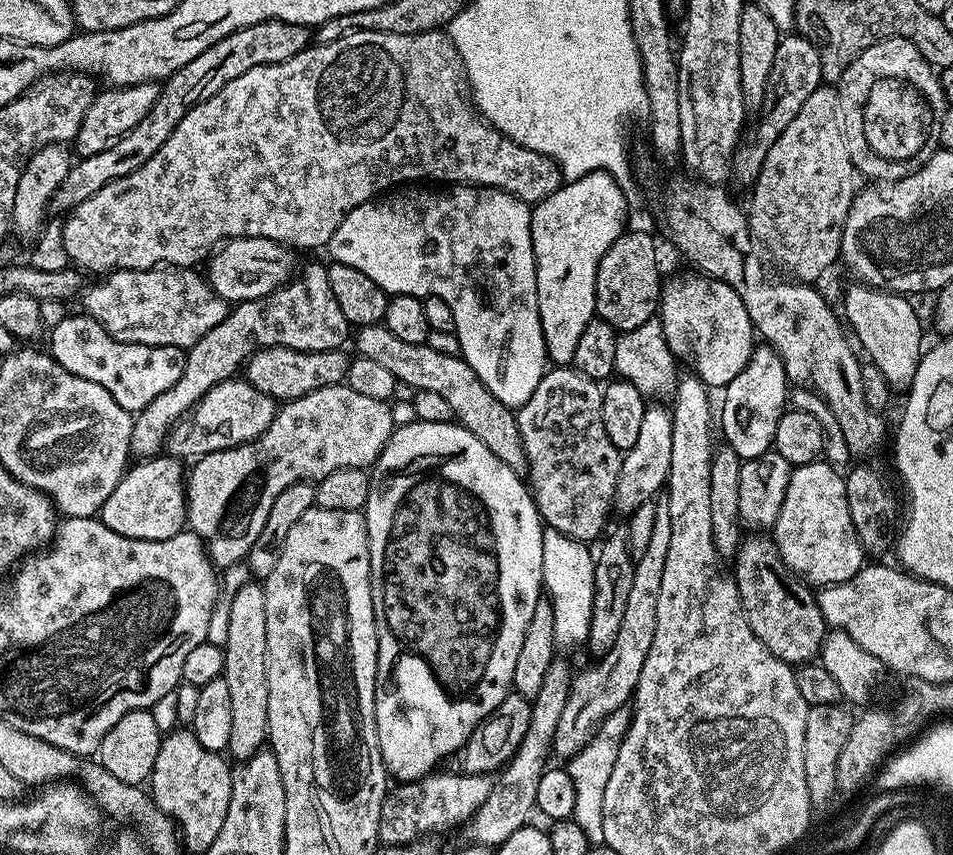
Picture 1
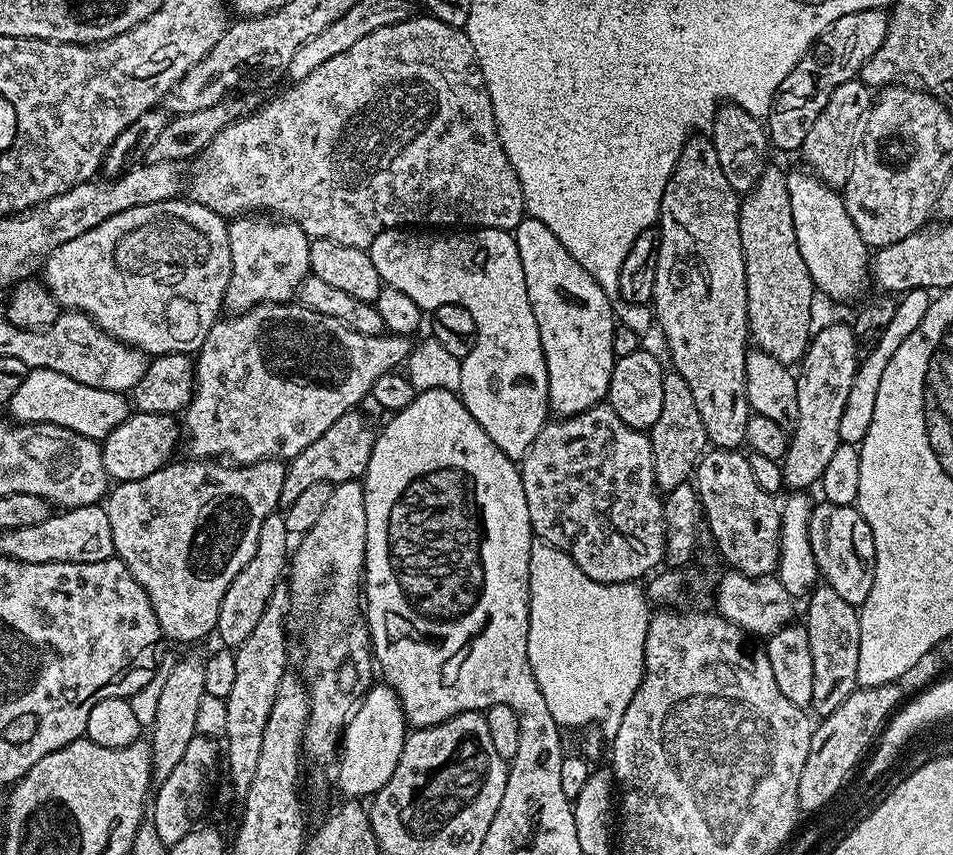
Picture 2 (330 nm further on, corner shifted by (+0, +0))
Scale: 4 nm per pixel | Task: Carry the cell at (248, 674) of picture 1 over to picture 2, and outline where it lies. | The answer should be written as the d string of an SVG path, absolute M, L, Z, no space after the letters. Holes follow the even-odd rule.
M279 511L272 512L262 522L262 530L258 530L258 546L254 550L254 558L242 566L242 570L230 582L226 594L222 598L222 606L218 610L218 622L214 629L220 635L219 643L224 646L239 646L258 626L258 618L266 610L270 602L270 594L274 594L276 585L281 583L283 574L290 564L290 534L286 530L286 522Z

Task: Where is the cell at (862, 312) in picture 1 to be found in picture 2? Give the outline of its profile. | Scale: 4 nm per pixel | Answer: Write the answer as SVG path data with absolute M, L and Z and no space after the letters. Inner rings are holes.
M804 172L787 173L790 210L802 262L806 262L806 270L810 270L812 283L819 291L821 288L836 300L852 300L870 284L870 248L847 213L843 195L815 175Z

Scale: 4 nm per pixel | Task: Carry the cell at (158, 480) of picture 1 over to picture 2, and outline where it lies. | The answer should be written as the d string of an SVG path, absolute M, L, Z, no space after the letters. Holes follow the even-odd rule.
M87 504L81 508L70 508L50 514L34 526L19 528L3 537L5 553L18 560L28 562L70 561L72 563L95 563L98 560L111 560L117 551L112 541L112 530L107 507L100 504Z

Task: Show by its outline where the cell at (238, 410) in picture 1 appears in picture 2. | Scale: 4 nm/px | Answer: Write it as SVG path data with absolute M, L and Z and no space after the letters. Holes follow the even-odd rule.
M137 412L129 415L116 428L112 429L102 442L104 468L109 477L118 482L148 477L171 461L178 432L177 417L165 412Z

